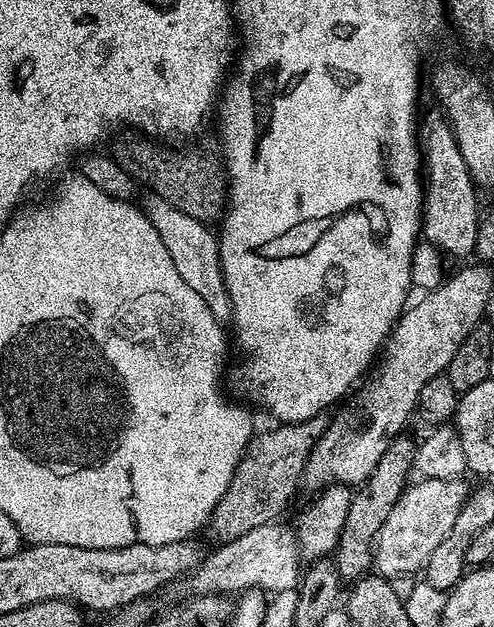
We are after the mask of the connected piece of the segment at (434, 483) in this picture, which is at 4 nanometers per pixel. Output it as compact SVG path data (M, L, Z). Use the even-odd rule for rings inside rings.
M419 479L403 491L376 535L373 565L382 578L398 579L401 575L422 572L426 568L429 557L453 529L470 495L470 488L463 482L461 479Z

